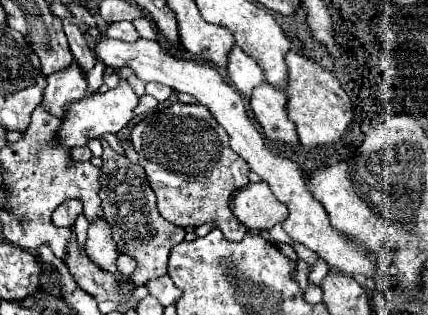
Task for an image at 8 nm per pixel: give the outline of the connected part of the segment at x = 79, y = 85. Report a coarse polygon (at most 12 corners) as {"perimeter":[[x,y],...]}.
{"perimeter":[[69,67],[47,77],[45,99],[55,117],[85,99],[85,73]]}

